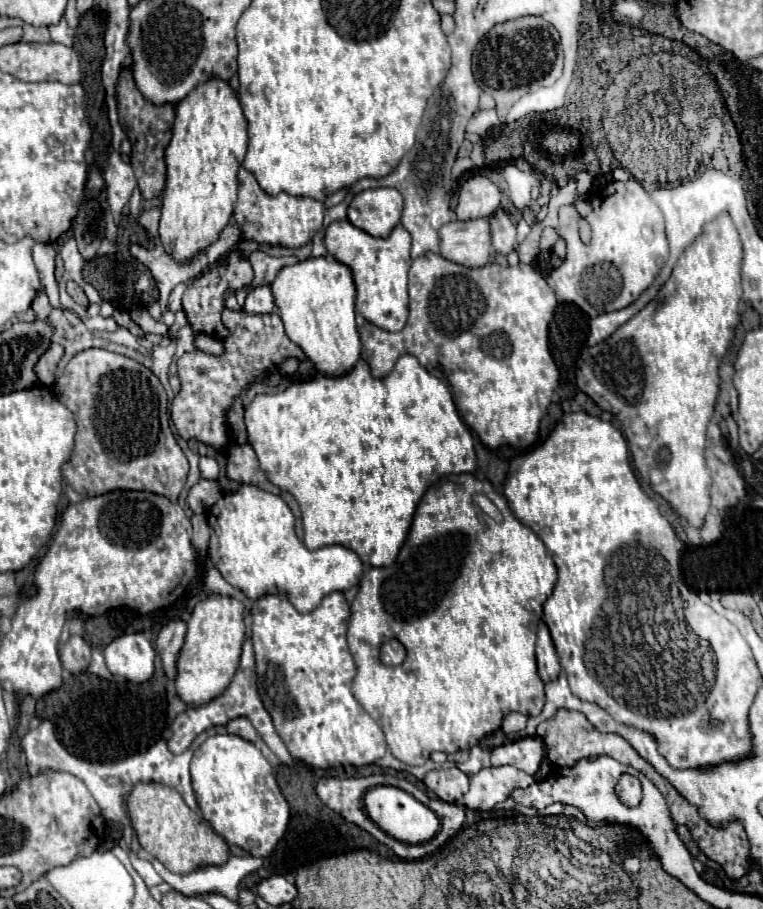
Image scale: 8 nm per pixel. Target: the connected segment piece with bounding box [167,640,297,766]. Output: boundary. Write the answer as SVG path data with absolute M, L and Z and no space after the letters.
M247 640L247 642L243 644L241 664L239 664L239 668L237 668L237 672L235 672L235 676L233 676L229 688L227 688L221 696L213 698L213 700L207 702L207 704L189 706L185 712L181 712L181 714L175 718L175 722L173 722L173 726L171 726L173 736L171 736L171 740L167 742L167 744L169 744L169 750L171 750L173 754L181 754L181 752L185 752L185 750L191 746L191 742L193 742L201 732L205 732L207 728L211 728L211 726L225 726L229 720L239 718L239 716L245 716L245 718L251 720L251 724L255 726L255 730L259 732L259 736L265 740L265 744L277 754L277 758L279 758L283 764L289 764L289 766L291 766L291 764L297 762L297 760L287 752L283 740L281 740L279 734L275 732L273 720L271 720L269 712L265 710L265 706L263 706L261 698L259 698L259 692L257 692L257 674L255 674L255 658L253 658L251 640Z

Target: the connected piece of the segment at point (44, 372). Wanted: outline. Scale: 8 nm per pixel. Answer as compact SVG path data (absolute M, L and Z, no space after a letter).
M51 344L51 348L39 358L35 372L45 386L55 384L55 372L57 372L57 364L61 358L63 358L63 346L59 346L59 344Z

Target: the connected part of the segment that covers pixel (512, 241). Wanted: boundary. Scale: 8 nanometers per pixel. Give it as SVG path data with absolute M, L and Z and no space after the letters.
M499 208L493 216L489 216L489 224L491 224L491 238L495 252L501 256L511 254L517 248L517 232L509 216Z

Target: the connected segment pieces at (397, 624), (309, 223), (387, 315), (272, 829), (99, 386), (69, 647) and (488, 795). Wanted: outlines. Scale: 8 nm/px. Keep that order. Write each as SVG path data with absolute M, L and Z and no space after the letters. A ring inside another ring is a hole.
M453 474L453 476L445 476L441 478L437 484L433 484L423 500L419 502L415 516L413 516L413 524L411 524L411 532L397 556L397 562L389 568L371 568L367 570L367 574L361 576L361 588L351 604L351 620L349 620L349 630L347 630L347 644L349 650L353 654L355 666L357 666L357 676L353 680L353 696L359 700L359 704L369 712L369 716L381 726L385 738L387 738L387 746L391 748L393 756L409 766L423 766L431 752L441 750L441 752L457 752L457 750L469 750L473 746L479 744L479 740L491 732L495 732L501 726L501 720L505 714L509 712L523 712L527 716L537 716L543 708L543 682L537 674L537 664L535 664L535 632L537 632L537 624L539 618L543 614L543 604L545 600L551 596L553 586L557 582L557 568L553 564L553 560L547 556L545 544L535 536L535 532L531 532L531 528L527 528L525 524L521 524L515 514L509 510L509 506L505 504L505 498L501 494L495 492L493 484L489 480L479 480L473 474ZM475 492L483 492L487 494L493 504L505 514L503 524L493 524L489 520L489 516L485 516L477 504L473 504L471 496ZM389 640L399 640L405 650L407 650L407 658L401 666L391 668L379 662L379 644L385 644Z
M239 168L239 200L235 204L235 220L241 228L243 238L255 240L259 244L281 244L297 248L307 244L313 238L313 234L321 230L323 214L325 214L323 202L291 194L269 196L249 170Z
M341 220L333 222L325 230L325 248L327 252L341 264L349 266L353 272L357 300L355 310L369 320L371 324L397 332L407 322L407 270L409 270L409 252L411 252L411 236L409 232L397 224L387 238L373 238L371 234L355 228L351 222Z
M233 734L209 736L191 760L193 790L203 818L213 830L253 856L268 857L285 834L289 806L279 792L271 764L247 740Z
M89 348L79 352L65 366L63 374L57 378L55 394L75 414L77 420L75 450L71 460L63 466L63 478L71 488L75 484L75 492L79 492L83 498L93 498L113 490L145 490L177 502L187 482L189 462L169 426L167 394L149 368L127 356L119 356L101 348Z
M71 636L67 640L67 644L61 646L59 658L61 658L61 664L67 672L73 672L73 674L83 672L89 666L91 648L87 646L87 642L81 636Z
M489 766L471 776L471 786L463 796L463 804L471 810L491 810L495 804L507 800L511 790L531 784L533 778L515 766Z

